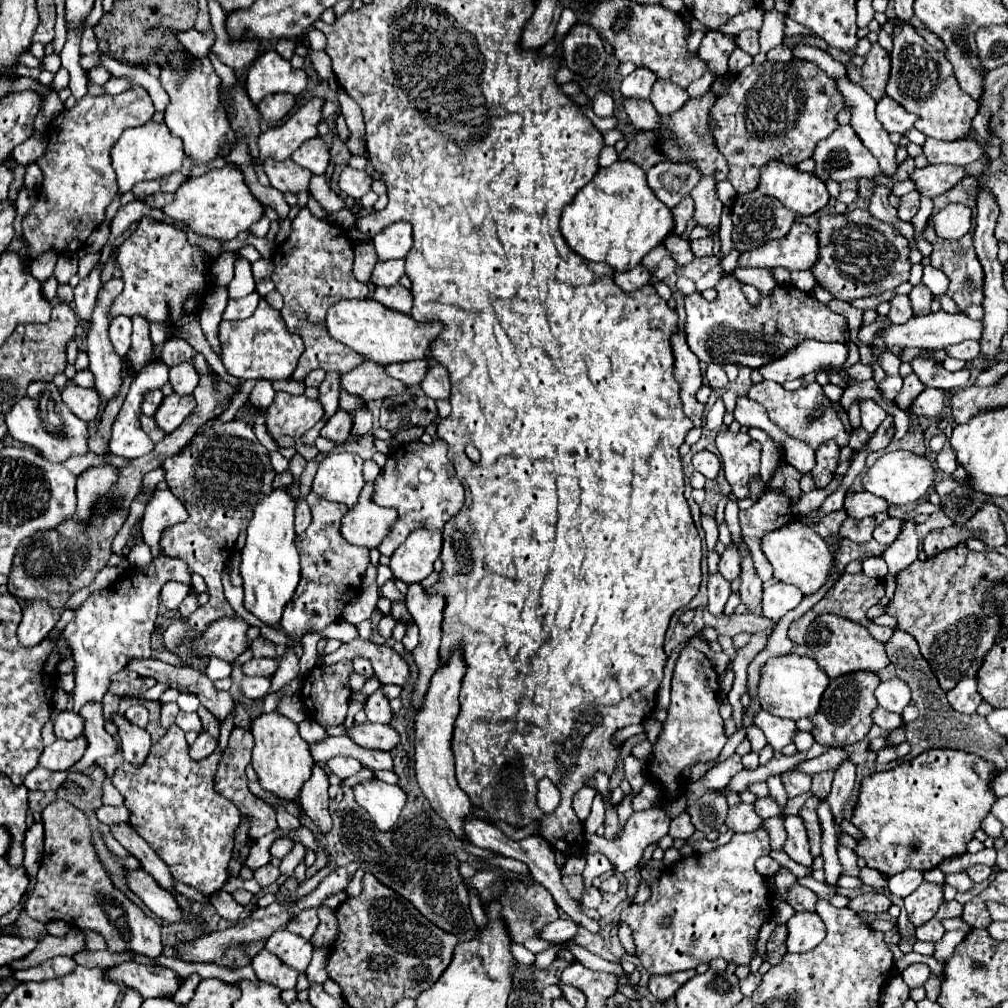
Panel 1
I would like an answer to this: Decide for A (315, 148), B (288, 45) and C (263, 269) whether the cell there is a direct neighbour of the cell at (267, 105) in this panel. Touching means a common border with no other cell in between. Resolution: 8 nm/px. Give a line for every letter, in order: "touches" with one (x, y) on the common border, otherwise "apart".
A: apart
B: apart
C: apart

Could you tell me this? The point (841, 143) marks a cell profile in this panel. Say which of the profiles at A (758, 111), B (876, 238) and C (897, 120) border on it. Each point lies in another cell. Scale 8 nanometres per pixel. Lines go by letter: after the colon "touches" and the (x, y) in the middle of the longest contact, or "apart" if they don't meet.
A: touches (823, 139)
B: apart
C: apart

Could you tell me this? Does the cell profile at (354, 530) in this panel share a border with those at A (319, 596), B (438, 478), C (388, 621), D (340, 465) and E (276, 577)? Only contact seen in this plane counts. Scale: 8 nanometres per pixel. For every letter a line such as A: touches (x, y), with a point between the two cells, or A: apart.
A: touches (344, 536)
B: touches (384, 506)
C: apart
D: touches (358, 496)
E: apart

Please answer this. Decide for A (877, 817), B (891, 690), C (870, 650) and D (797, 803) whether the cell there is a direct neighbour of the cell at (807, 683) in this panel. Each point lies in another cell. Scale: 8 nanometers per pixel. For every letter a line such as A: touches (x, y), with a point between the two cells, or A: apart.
A: apart
B: apart
C: touches (822, 669)
D: apart

